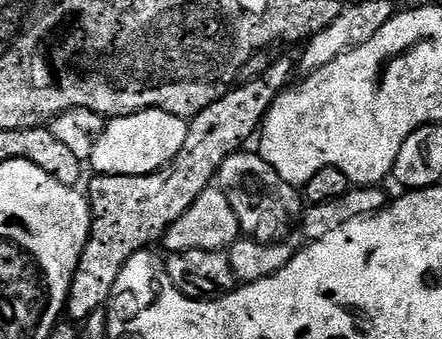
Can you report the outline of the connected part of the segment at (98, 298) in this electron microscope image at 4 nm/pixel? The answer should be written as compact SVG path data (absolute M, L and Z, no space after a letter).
M281 56L269 69L266 70L262 76L257 76L254 80L249 80L246 84L243 82L238 83L236 86L233 86L229 91L223 93L219 99L215 102L211 102L211 106L207 106L207 110L203 110L199 115L193 117L192 120L188 121L189 133L187 134L187 139L183 142L183 150L179 150L179 154L175 154L175 158L170 164L163 165L159 170L155 170L151 174L143 174L142 176L103 176L100 174L94 175L92 178L93 181L89 184L89 192L87 191L87 233L89 232L89 237L84 237L83 247L80 249L79 255L75 261L75 267L71 272L71 279L69 281L69 298L65 301L65 312L67 316L70 316L71 319L77 320L76 322L83 322L91 314L95 314L95 310L100 308L105 308L108 305L110 296L113 295L113 287L115 286L115 278L119 278L119 274L123 270L123 266L129 261L129 259L134 256L137 252L144 252L150 246L153 246L153 243L160 241L164 237L165 232L171 227L185 211L193 205L195 198L199 194L203 194L207 189L211 187L214 183L217 171L219 166L223 166L223 162L231 155L232 152L238 151L242 147L241 140L249 140L258 135L259 129L264 121L265 113L268 112L271 105L275 102L275 98L281 95L285 91L287 85L290 83L289 75L292 74L294 68L295 72L295 60L289 56Z

